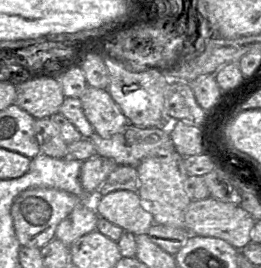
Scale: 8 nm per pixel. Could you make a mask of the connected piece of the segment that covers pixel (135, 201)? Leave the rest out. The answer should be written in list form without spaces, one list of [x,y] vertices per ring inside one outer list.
[[[113,191],[96,197],[93,204],[100,217],[134,235],[147,234],[154,224],[152,214],[135,191]]]

